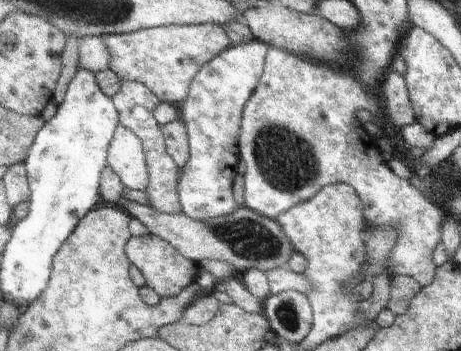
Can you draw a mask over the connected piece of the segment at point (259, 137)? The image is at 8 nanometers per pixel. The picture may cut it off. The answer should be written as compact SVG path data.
M269 46L265 56L263 75L261 75L258 86L255 87L253 95L247 100L242 111L238 150L240 158L242 158L246 163L246 172L243 175L244 205L251 209L251 211L274 220L281 212L291 209L291 207L298 203L311 199L322 187L336 183L349 184L361 198L363 204L363 215L365 216L368 229L381 226L391 226L394 227L398 233L396 246L393 248L388 263L388 275L409 276L417 281L417 283L420 283L421 287L427 286L434 280L436 274L436 266L433 264L433 250L441 241L442 222L444 221L443 215L445 211L441 208L437 208L433 203L431 203L431 201L428 200L428 197L415 188L408 179L399 178L399 176L387 167L387 163L379 154L379 147L375 145L374 137L370 136L364 130L364 127L362 127L355 115L357 109L366 109L374 115L380 114L380 110L375 104L375 100L371 99L363 88L364 85L354 75L352 70L345 69L345 67L341 68L331 66L327 63L317 63L311 61L311 59L288 52L287 50L279 49L275 46Z

